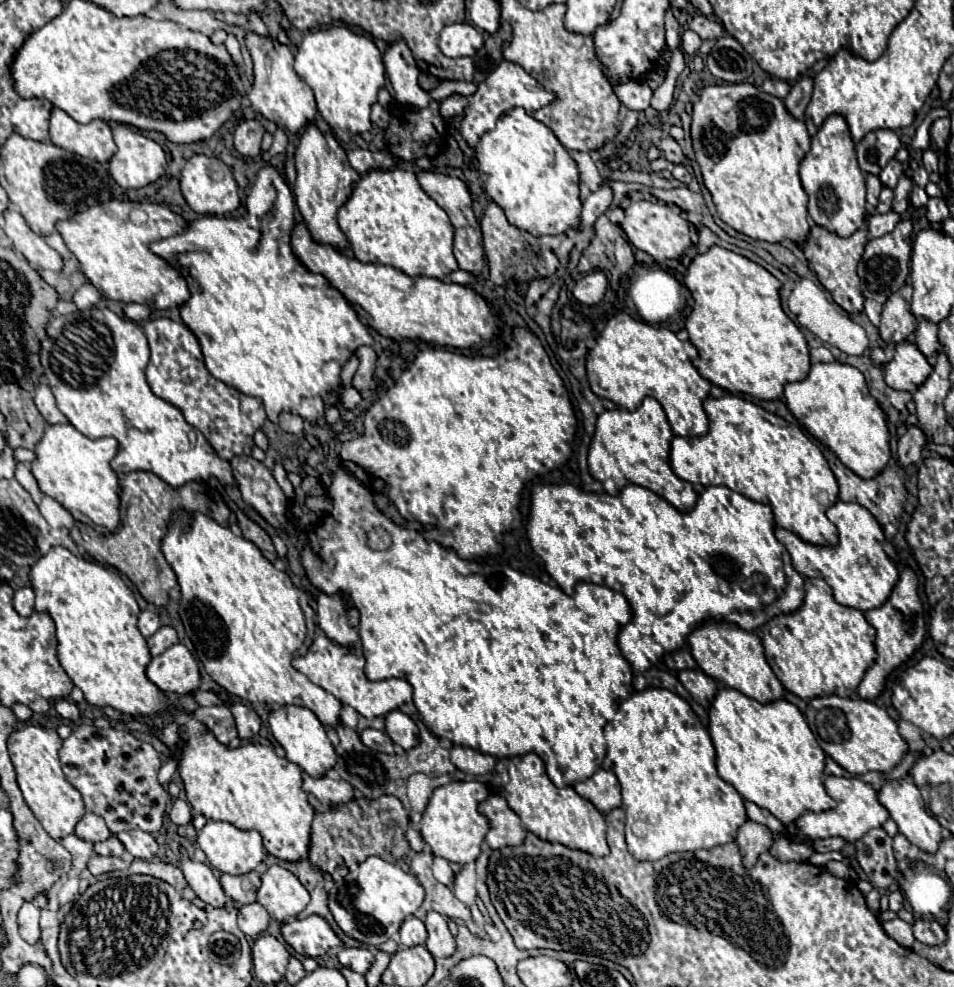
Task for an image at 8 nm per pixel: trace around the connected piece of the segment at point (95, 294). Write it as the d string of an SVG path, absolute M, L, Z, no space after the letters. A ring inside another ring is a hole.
M84 284L84 286L82 286L82 288L78 288L78 290L74 292L74 296L72 296L74 304L76 304L80 310L94 306L100 298L102 298L102 296L100 296L100 292L98 292L92 284Z

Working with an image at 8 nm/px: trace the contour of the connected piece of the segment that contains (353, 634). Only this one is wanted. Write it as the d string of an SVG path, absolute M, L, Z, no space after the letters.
M320 594L318 596L318 626L320 630L338 646L354 648L360 638L358 638L358 612L356 610L346 610L342 600L338 596L328 596Z

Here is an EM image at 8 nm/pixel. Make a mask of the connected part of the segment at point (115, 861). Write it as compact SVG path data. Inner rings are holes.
M94 856L88 862L88 870L94 876L100 876L104 872L114 872L114 870L126 870L130 866L130 862L116 858L116 856Z

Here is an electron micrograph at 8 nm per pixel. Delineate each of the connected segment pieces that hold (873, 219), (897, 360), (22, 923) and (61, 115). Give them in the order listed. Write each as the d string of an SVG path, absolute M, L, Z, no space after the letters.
M890 210L888 214L878 214L878 212L870 214L868 220L866 220L866 226L868 226L868 238L880 238L880 236L892 232L892 230L896 228L898 220L900 220L900 214L892 212L892 210Z
M902 342L896 344L894 360L884 366L884 378L894 390L914 392L918 386L922 386L922 382L926 382L930 370L932 366L928 364L926 356L912 342Z
M24 902L22 908L18 910L18 928L20 936L30 944L36 944L40 940L38 920L40 920L40 910L32 902Z
M52 108L50 138L56 146L84 158L94 158L98 162L108 162L110 156L116 152L110 126L104 120L80 124L58 108Z

